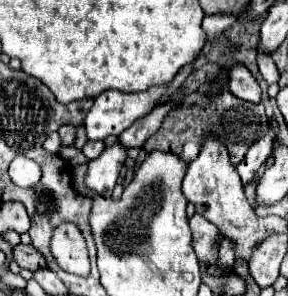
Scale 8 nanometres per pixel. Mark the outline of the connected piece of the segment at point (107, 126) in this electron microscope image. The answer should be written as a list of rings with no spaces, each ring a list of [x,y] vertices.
[[[165,83],[165,87],[153,87],[153,91],[139,91],[139,93],[105,91],[101,93],[85,117],[87,137],[105,139],[109,135],[121,135],[137,119],[153,111],[157,101],[165,97],[167,91],[169,91],[169,83]]]

